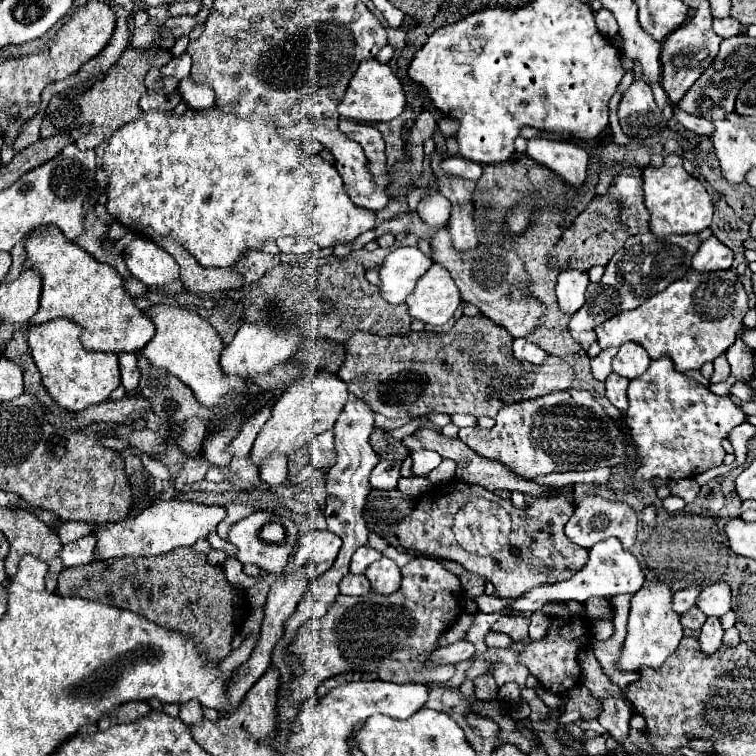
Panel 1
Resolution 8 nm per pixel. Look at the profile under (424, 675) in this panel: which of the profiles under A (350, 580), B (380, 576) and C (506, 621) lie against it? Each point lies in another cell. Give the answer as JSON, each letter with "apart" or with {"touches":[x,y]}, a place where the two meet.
{"A":{"touches":[354,595]},"B":{"touches":[392,591]},"C":"apart"}

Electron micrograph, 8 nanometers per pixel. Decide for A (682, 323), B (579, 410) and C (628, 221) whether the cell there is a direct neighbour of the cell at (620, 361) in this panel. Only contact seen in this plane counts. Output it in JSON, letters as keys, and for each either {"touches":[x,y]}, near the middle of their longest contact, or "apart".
{"A":{"touches":[639,345]},"B":"apart","C":"apart"}

